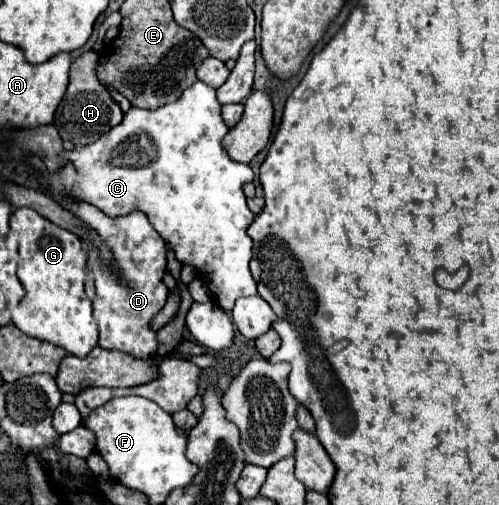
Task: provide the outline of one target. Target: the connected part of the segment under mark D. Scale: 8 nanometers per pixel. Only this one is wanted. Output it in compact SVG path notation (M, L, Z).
M59 195L51 197L99 233L99 237L111 247L115 265L121 271L119 275L113 275L111 271L103 269L97 259L97 251L93 251L93 245L87 239L83 239L83 247L89 255L89 267L93 269L95 279L97 297L93 301L93 315L99 325L99 347L123 351L137 359L153 357L157 351L157 337L155 331L149 329L149 321L163 309L167 301L167 287L163 283L163 275L167 269L165 241L151 227L147 217L137 211L129 213L127 217L109 219L103 211L89 203L75 203L73 199L65 199Z

